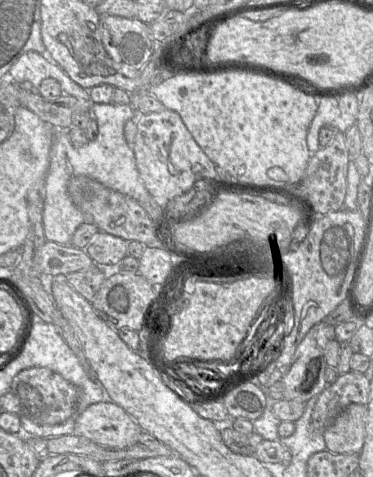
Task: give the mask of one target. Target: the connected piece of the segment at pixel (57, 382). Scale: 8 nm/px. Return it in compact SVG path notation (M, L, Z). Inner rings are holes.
M46 367L21 370L14 377L10 391L16 396L21 413L39 425L57 425L73 420L78 413L79 390L59 373Z

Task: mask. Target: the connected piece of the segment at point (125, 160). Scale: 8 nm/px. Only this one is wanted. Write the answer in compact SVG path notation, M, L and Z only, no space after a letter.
M93 103L91 112L96 118L98 135L82 147L74 147L66 129L54 129L49 168L44 180L45 197L42 223L46 241L60 245L71 245L76 229L86 221L84 214L75 206L68 194L68 183L72 177L87 176L109 189L127 195L137 202L149 196L137 170L136 160L124 138L125 123L136 117L131 105Z

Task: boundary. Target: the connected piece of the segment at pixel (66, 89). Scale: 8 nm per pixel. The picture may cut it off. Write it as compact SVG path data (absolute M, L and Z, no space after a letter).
M34 51L26 52L20 56L11 66L6 78L15 83L30 81L33 84L31 90L33 93L38 93L39 85L44 79L53 78L60 84L63 94L90 101L87 89L74 82L56 63Z

